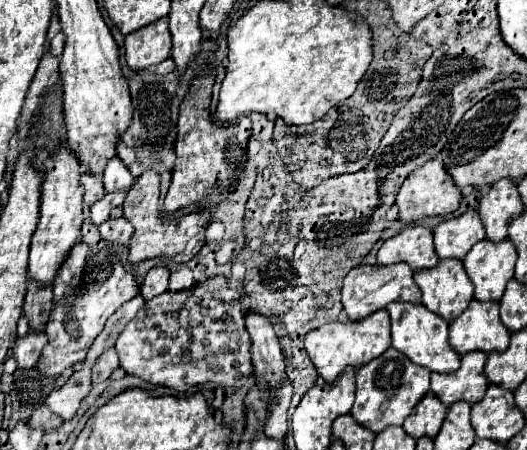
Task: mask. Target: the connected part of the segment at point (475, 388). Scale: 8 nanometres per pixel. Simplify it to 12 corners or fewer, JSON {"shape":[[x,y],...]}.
{"shape":[[483,351],[463,355],[455,373],[431,373],[445,405],[481,401],[489,387]]}

